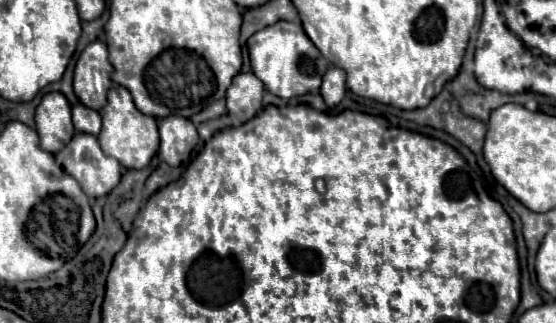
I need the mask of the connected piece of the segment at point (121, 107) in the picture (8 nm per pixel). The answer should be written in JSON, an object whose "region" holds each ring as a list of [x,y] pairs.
{"region":[[[114,84],[108,92],[108,104],[100,111],[102,127],[98,134],[100,148],[106,156],[116,158],[124,168],[144,168],[150,158],[158,152],[158,126],[156,118],[142,114],[124,86]]]}

